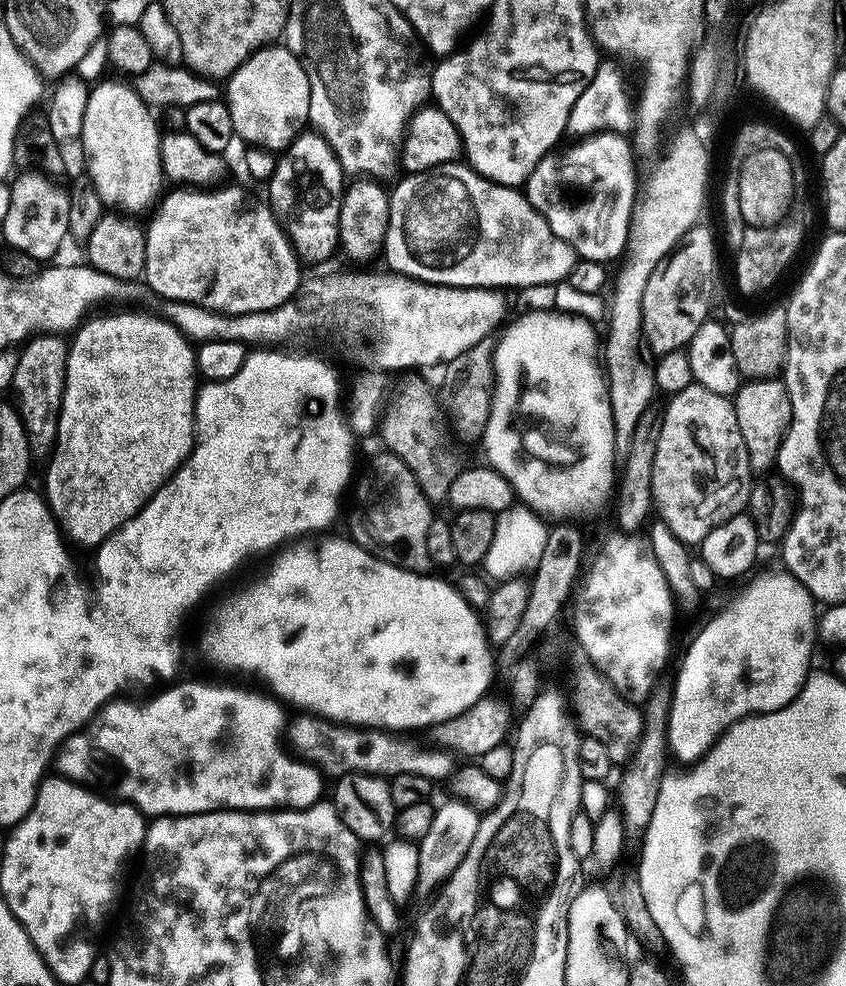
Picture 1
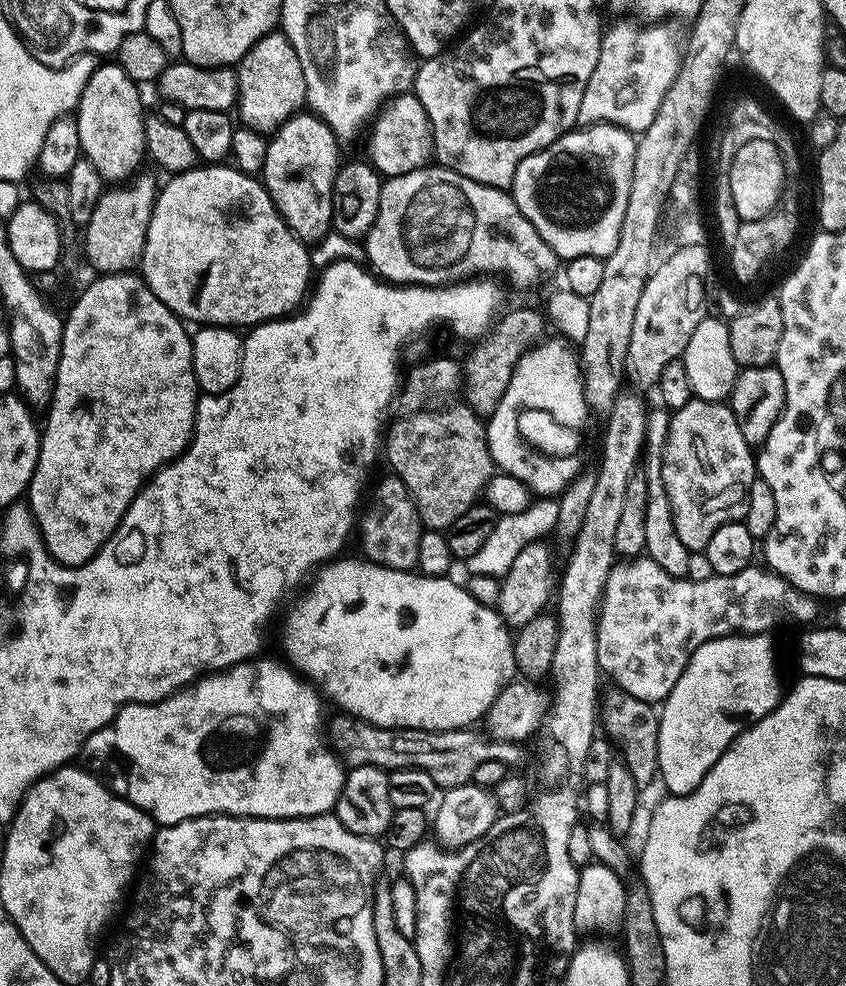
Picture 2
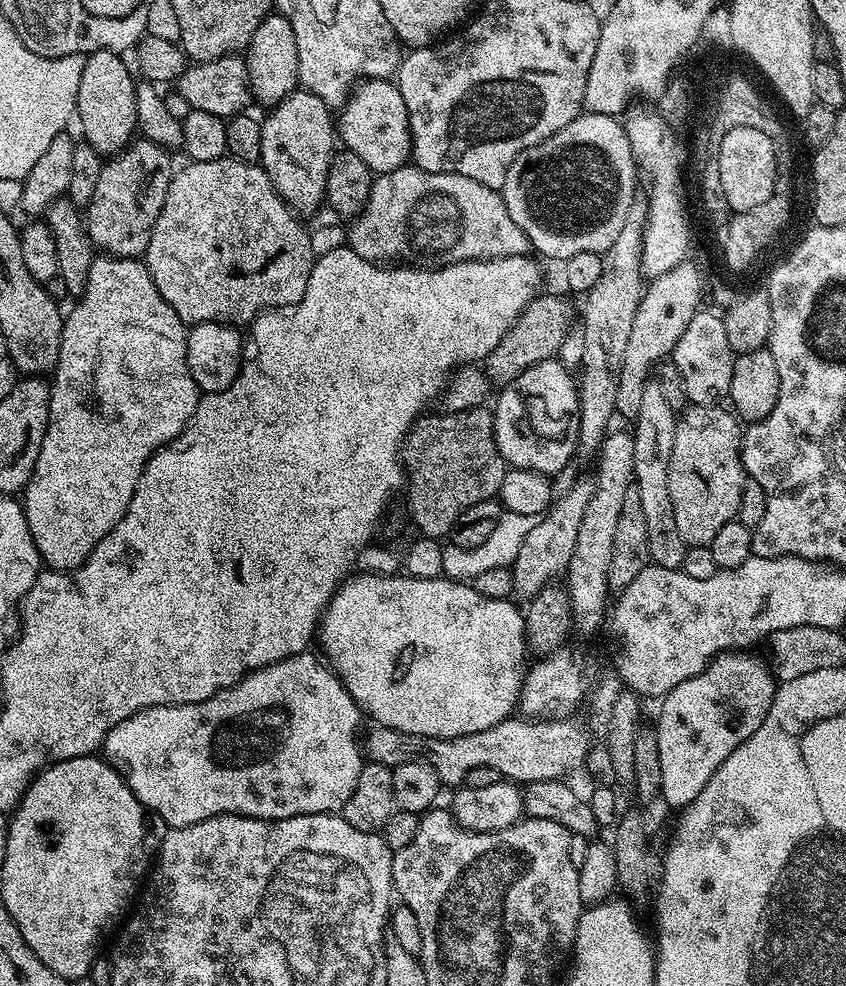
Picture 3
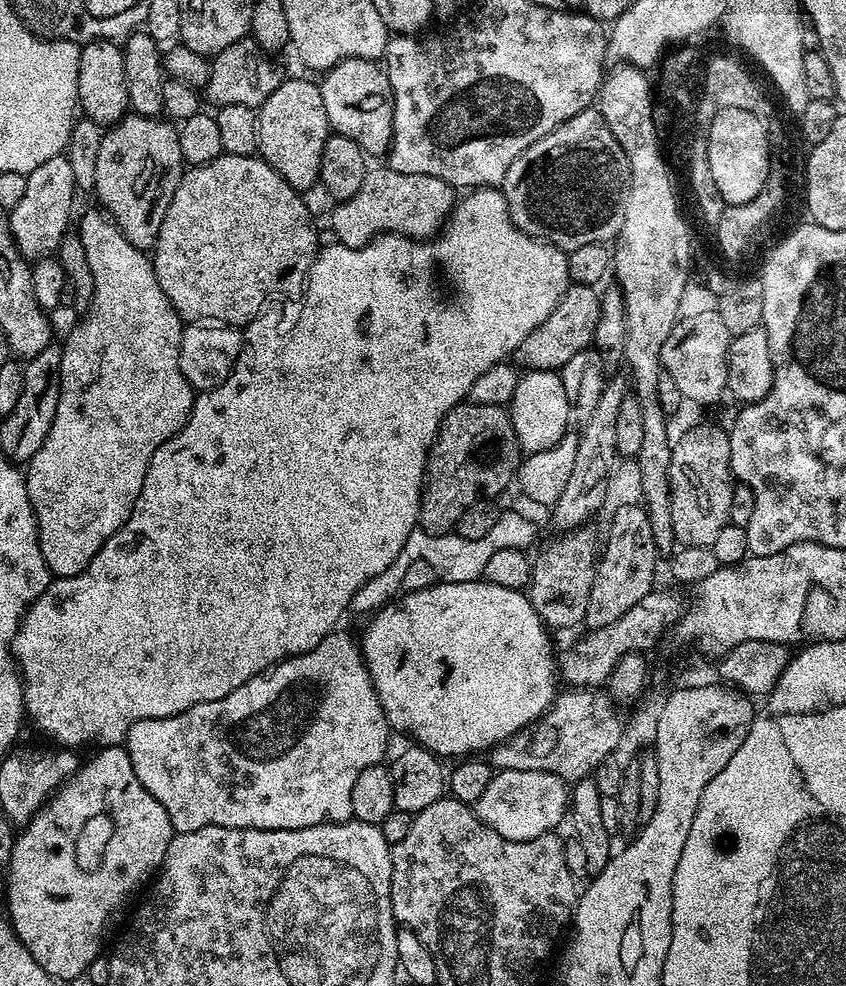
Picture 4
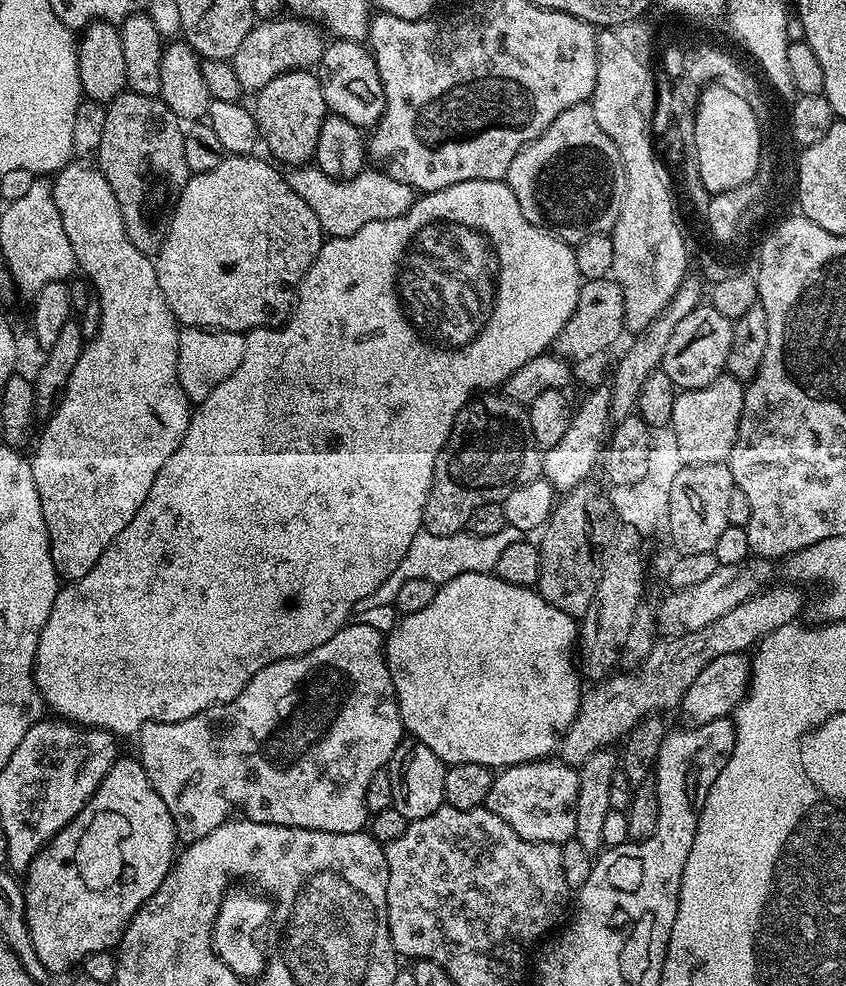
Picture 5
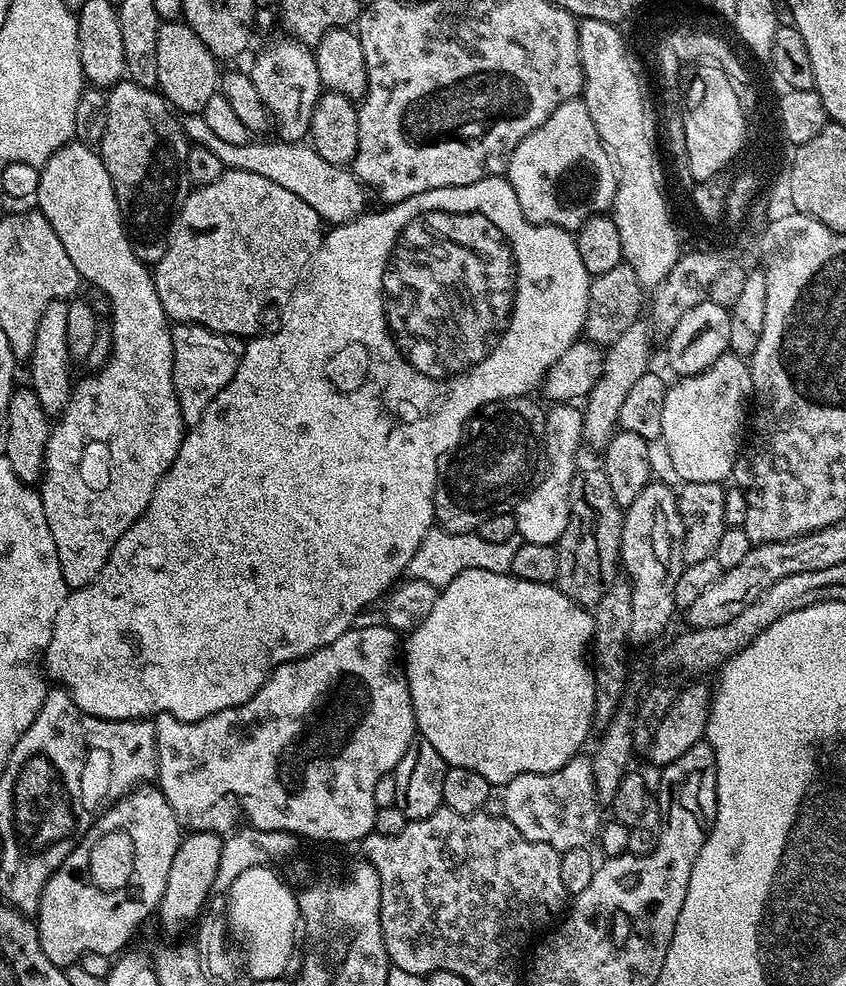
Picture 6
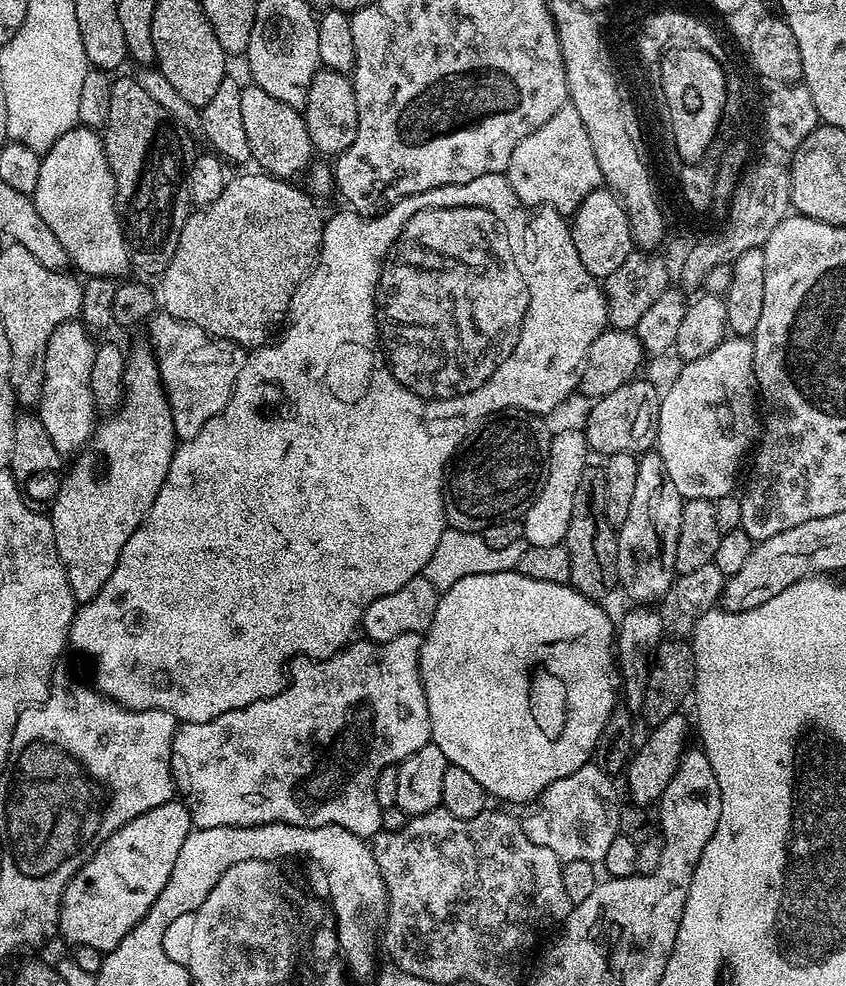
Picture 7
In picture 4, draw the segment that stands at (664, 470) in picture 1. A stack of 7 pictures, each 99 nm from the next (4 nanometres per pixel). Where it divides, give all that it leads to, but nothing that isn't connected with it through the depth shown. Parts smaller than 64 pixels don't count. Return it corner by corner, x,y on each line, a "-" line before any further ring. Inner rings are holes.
692,428
672,444
670,458
670,522
674,522
676,543
680,546
710,548
718,530
730,523
730,498
734,477
730,466
730,442
727,431
703,432

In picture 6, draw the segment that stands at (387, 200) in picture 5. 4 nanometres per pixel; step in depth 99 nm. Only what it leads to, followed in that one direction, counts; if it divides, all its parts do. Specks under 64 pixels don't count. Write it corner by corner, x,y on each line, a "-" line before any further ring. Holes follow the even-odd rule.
188,114
183,117
182,127
184,135
193,145
206,149
214,158
224,163
225,169
250,170
250,174
262,174
262,178
270,178
278,182
290,194
298,194
310,210
320,215
321,221
329,225
345,224
365,215
364,192
365,185
361,184
347,167
331,164
312,149
308,142
260,142
261,139
253,139
247,144
235,144
234,142
222,142
214,134
210,134
210,126
206,126
203,115

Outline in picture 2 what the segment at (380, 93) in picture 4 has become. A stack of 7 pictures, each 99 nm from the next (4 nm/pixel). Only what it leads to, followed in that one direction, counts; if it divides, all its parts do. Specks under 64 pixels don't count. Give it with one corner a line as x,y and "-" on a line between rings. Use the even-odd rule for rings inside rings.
401,94
393,97
377,115
371,125
372,142
368,146
370,163
381,177
410,174
410,170
425,167
433,159
434,143
432,123
428,120
422,102
414,94

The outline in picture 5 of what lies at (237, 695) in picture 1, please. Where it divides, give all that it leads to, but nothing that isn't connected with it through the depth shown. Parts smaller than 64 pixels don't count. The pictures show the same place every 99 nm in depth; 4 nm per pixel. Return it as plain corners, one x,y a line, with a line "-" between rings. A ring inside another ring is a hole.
349,622
342,628
337,628
328,641
314,650
306,652
304,656
295,656
274,662
266,666
266,670
258,670
254,678
244,687
242,694
225,704
215,704
198,714
194,718
186,718
182,722
158,722
151,720
139,730
140,765
146,770
146,778
158,790
162,802
166,802
166,810
170,810
170,818
176,827
177,841
185,845
198,842
198,838
206,838
210,830
218,830
233,815
235,808
241,808
243,815
250,820
266,822
267,824
281,824
291,828
305,828
306,830
326,830
338,834
350,834
361,831
369,823
370,813
366,806
366,789
370,786
370,778
374,774
385,771
392,761
394,750
398,750
400,741
405,739
404,723
400,717
398,698
394,690
394,682
390,678
388,663
384,657
385,633
379,632
372,624
355,624

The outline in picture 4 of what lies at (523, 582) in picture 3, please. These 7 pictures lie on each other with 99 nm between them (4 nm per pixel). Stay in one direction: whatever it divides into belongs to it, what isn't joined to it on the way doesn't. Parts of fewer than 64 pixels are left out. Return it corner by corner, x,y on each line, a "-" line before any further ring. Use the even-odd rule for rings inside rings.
616,376
608,385
599,389
594,412
579,429
576,436
578,454
574,454
574,471
570,473
570,479
562,490
562,498
558,498
558,502
550,508
552,524
557,528
557,533
563,534
587,525
588,519
608,500
608,483
612,480
612,471
616,468
616,460
618,461
618,410
621,409
624,399
630,395
629,381
625,377
624,380

